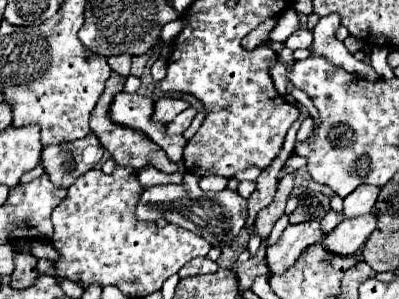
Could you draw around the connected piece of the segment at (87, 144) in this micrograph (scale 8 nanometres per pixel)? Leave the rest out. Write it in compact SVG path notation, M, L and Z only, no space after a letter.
M88 133L84 139L78 141L44 147L42 165L54 185L70 187L76 181L76 177L94 169L102 155L102 143L94 133Z

